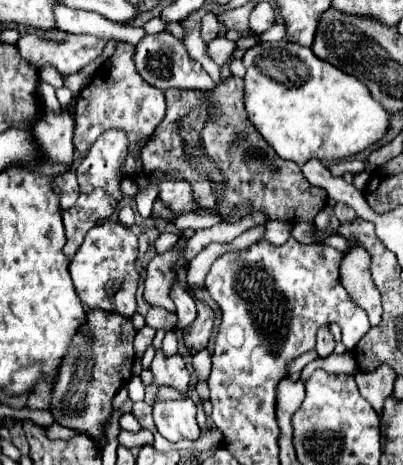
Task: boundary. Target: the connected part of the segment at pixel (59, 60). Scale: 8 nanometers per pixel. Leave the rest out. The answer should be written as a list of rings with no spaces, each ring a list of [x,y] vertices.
[[[24,34],[16,46],[22,58],[36,70],[52,66],[62,76],[68,76],[94,62],[106,44],[104,40],[76,34],[66,34],[62,40],[46,40],[36,34]]]

